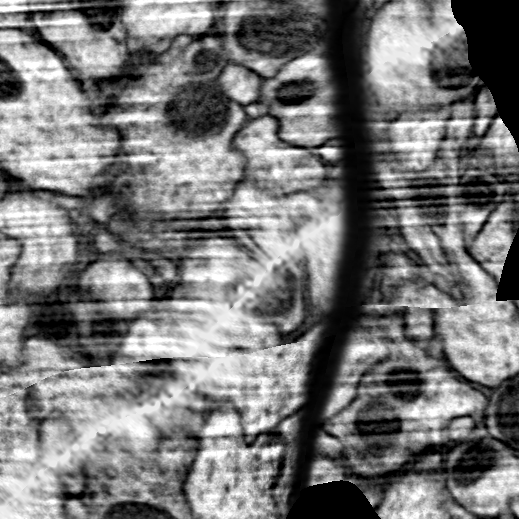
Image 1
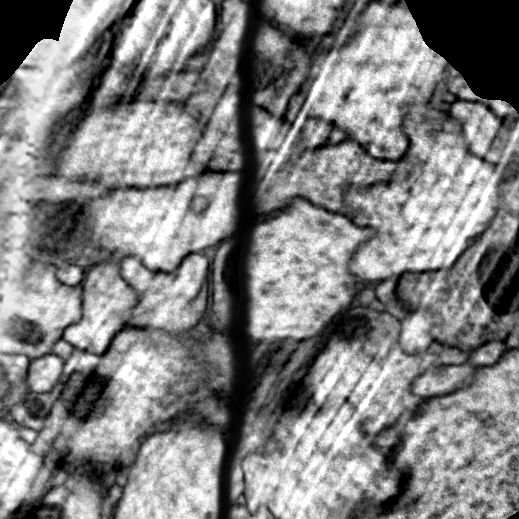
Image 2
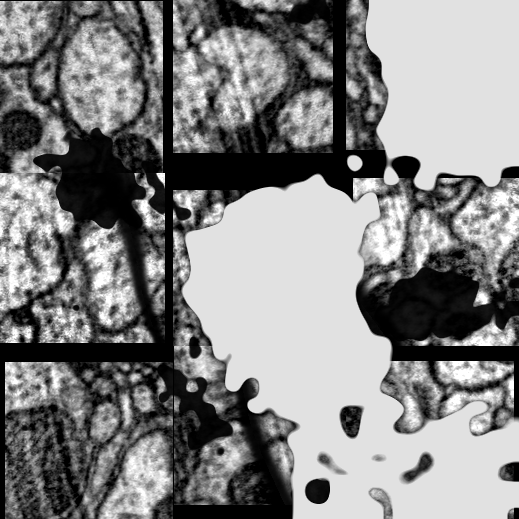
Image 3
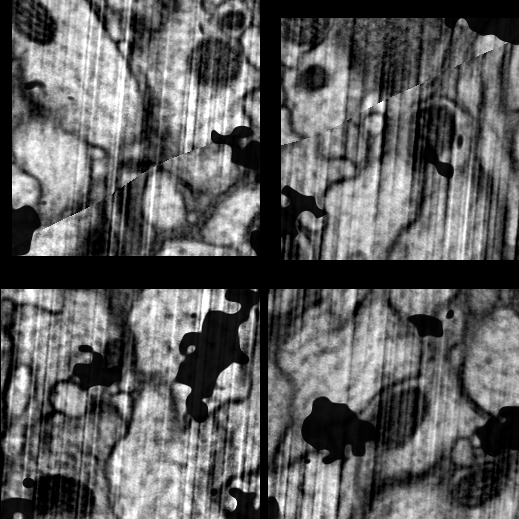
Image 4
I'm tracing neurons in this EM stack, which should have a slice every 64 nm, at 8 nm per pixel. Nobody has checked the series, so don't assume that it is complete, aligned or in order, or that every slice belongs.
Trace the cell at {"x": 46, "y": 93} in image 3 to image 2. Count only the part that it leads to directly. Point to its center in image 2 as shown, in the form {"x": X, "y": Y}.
{"x": 176, "y": 86}

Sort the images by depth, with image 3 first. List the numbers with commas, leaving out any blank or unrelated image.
3, 1, 2, 4

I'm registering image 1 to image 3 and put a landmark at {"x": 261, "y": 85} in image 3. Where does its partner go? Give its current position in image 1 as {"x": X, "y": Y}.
{"x": 55, "y": 260}

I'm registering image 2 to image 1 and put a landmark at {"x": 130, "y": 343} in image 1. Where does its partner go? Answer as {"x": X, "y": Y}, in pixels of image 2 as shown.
{"x": 283, "y": 331}

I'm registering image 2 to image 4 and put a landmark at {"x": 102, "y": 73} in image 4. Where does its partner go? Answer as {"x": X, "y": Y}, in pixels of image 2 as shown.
{"x": 154, "y": 480}

